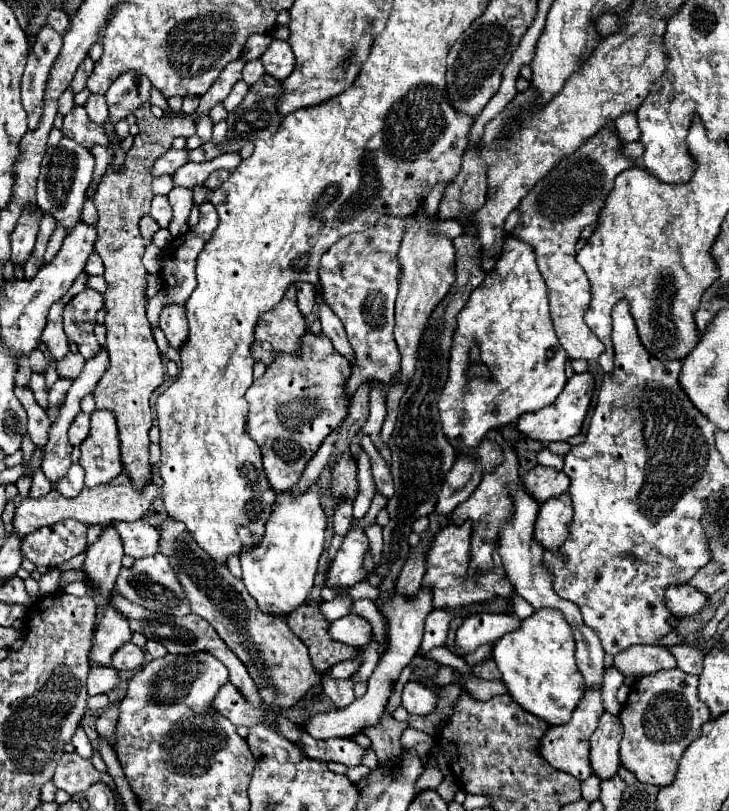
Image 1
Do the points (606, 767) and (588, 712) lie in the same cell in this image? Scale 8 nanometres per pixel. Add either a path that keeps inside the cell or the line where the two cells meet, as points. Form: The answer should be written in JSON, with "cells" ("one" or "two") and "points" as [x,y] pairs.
{"cells":"two","points":[[594,774],[590,758],[590,738],[593,731],[597,728],[601,713],[604,713],[604,711]]}

